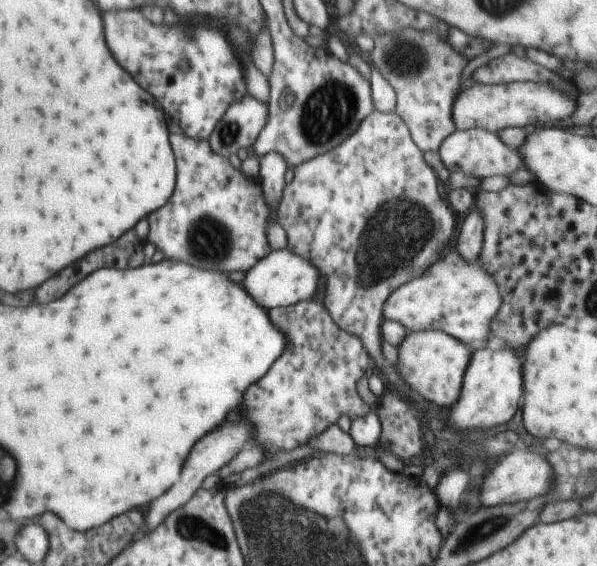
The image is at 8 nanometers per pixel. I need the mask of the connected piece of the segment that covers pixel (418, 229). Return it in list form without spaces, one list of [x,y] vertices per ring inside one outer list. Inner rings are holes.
[[[374,110],[340,145],[294,168],[292,182],[283,189],[276,219],[287,233],[286,249],[311,261],[319,275],[326,279],[323,305],[335,324],[359,337],[374,359],[372,364],[376,371],[386,383],[393,384],[405,398],[417,404],[420,404],[419,397],[401,380],[395,367],[388,371],[388,377],[383,374],[382,369],[386,371],[388,367],[382,367],[380,327],[384,320],[383,305],[388,296],[401,285],[420,277],[420,273],[441,259],[440,254],[452,241],[454,225],[457,225],[454,211],[448,207],[441,193],[440,179],[424,160],[423,154],[412,139],[408,126],[395,111],[385,114]]]

